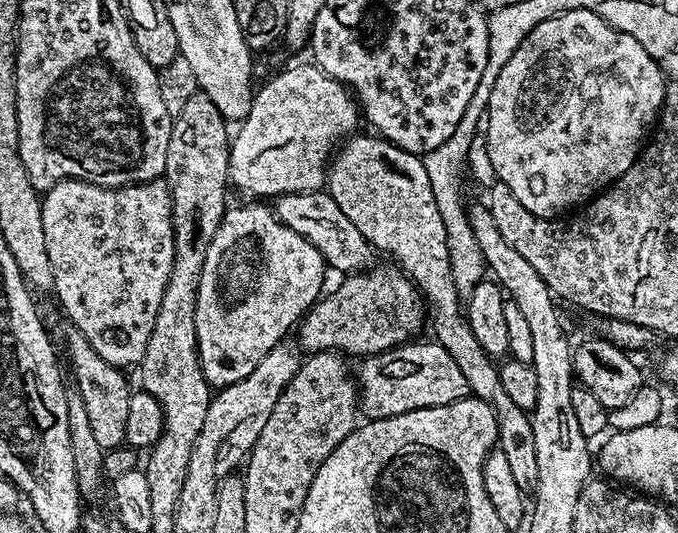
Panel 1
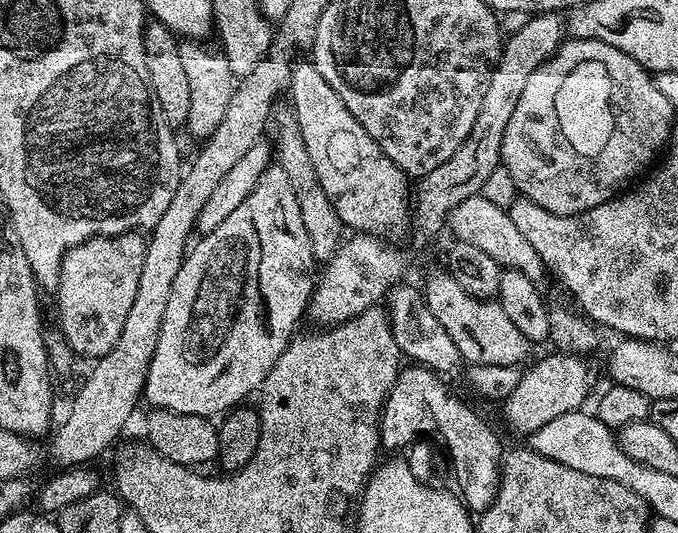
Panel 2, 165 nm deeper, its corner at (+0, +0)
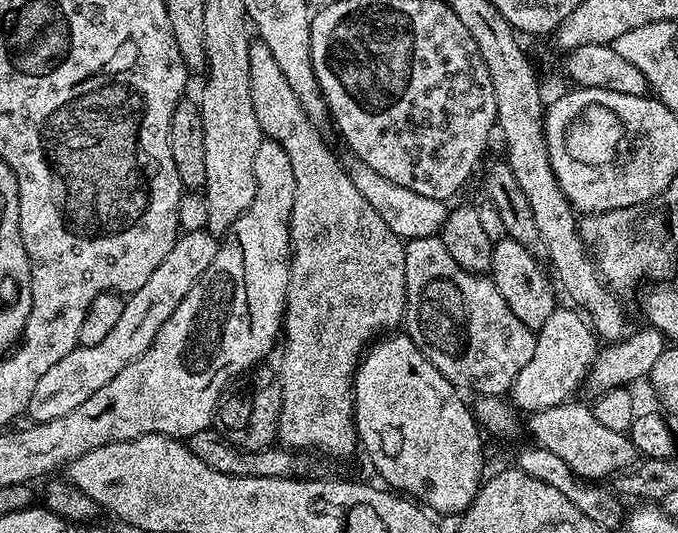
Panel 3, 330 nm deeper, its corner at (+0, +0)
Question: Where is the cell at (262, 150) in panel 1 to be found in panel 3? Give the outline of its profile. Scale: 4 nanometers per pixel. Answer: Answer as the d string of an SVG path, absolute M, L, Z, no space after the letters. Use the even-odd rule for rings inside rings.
M207 230L181 231L170 254L162 258L158 270L154 270L154 274L146 278L146 283L137 292L131 293L125 299L122 315L119 316L118 323L110 329L110 334L106 334L106 338L102 338L98 346L77 346L73 352L66 354L66 358L62 358L62 362L54 362L54 366L50 366L46 374L42 374L28 403L27 419L41 424L50 422L50 418L62 418L62 414L70 414L70 410L82 406L82 402L86 402L86 398L90 398L94 390L102 390L102 386L106 386L106 382L110 382L110 378L114 378L118 370L126 370L130 362L137 360L151 346L158 330L162 330L166 318L170 318L170 314L178 310L182 298L190 294L194 282L198 282L198 278L206 274L220 245L221 241Z

